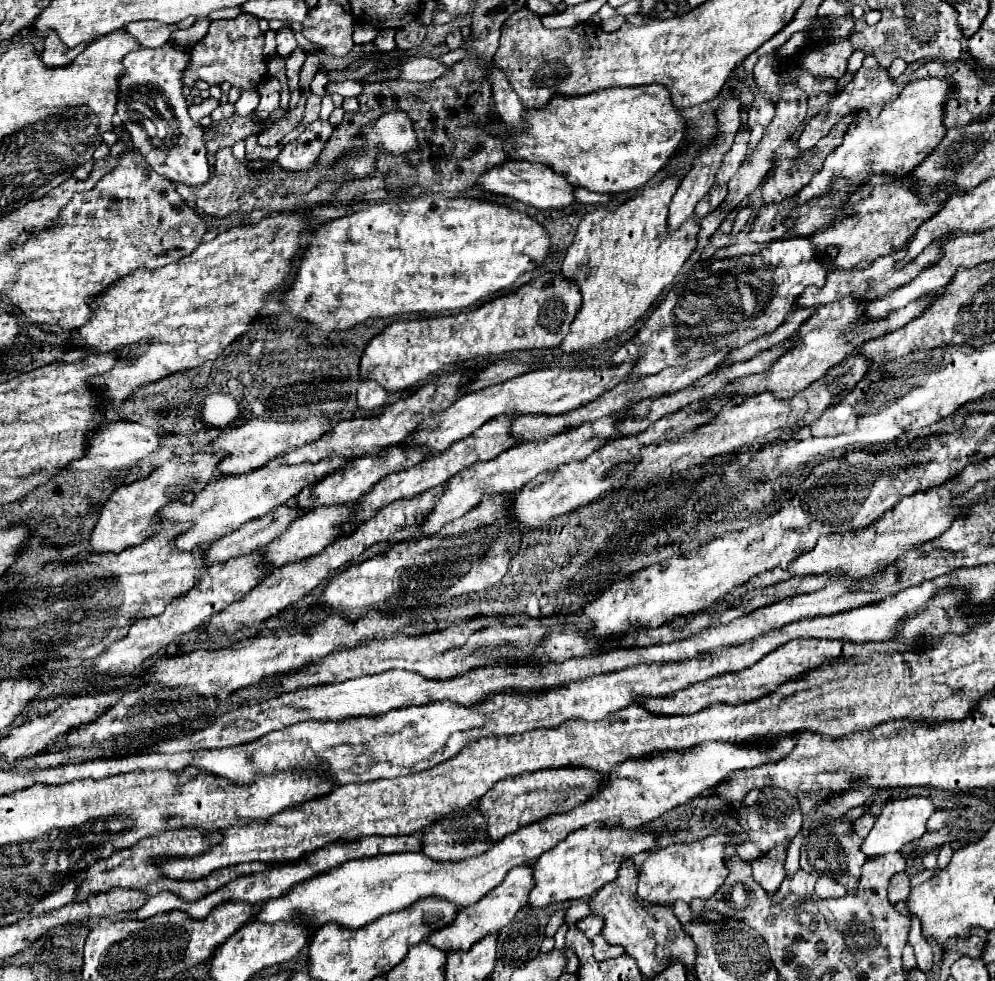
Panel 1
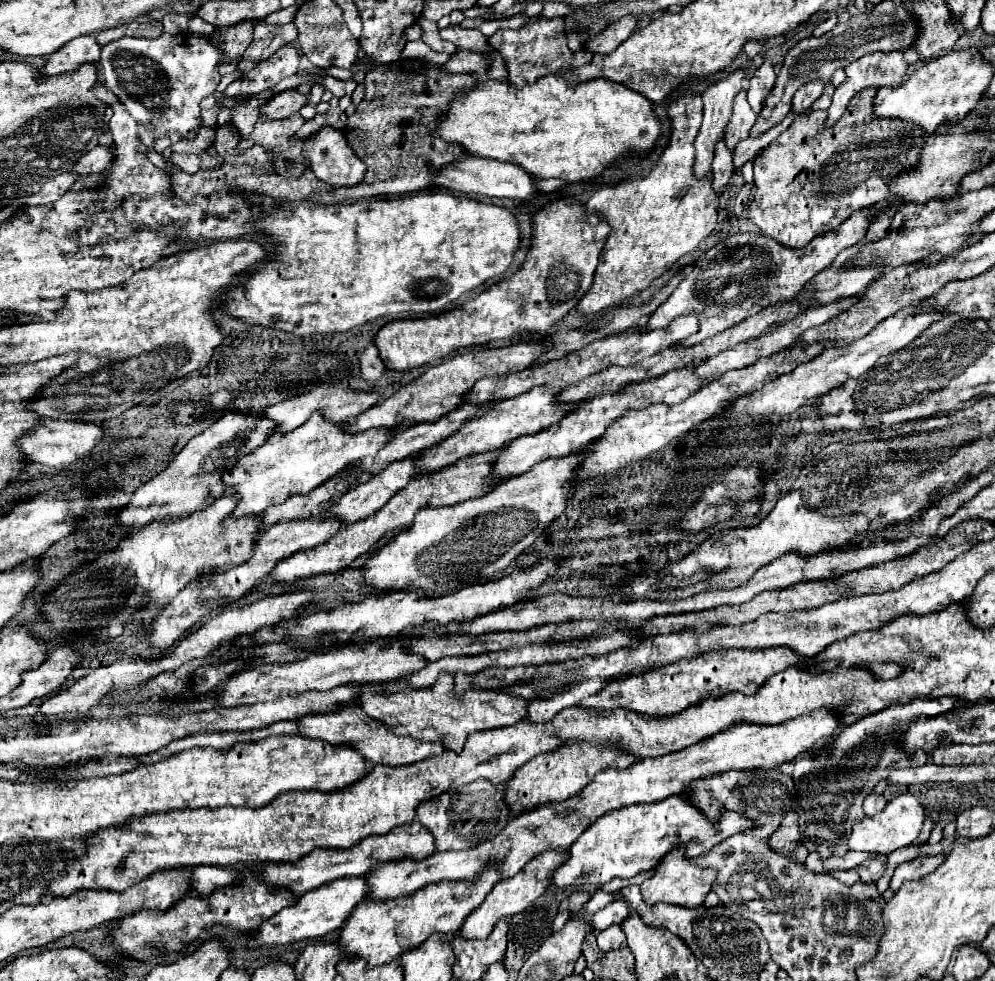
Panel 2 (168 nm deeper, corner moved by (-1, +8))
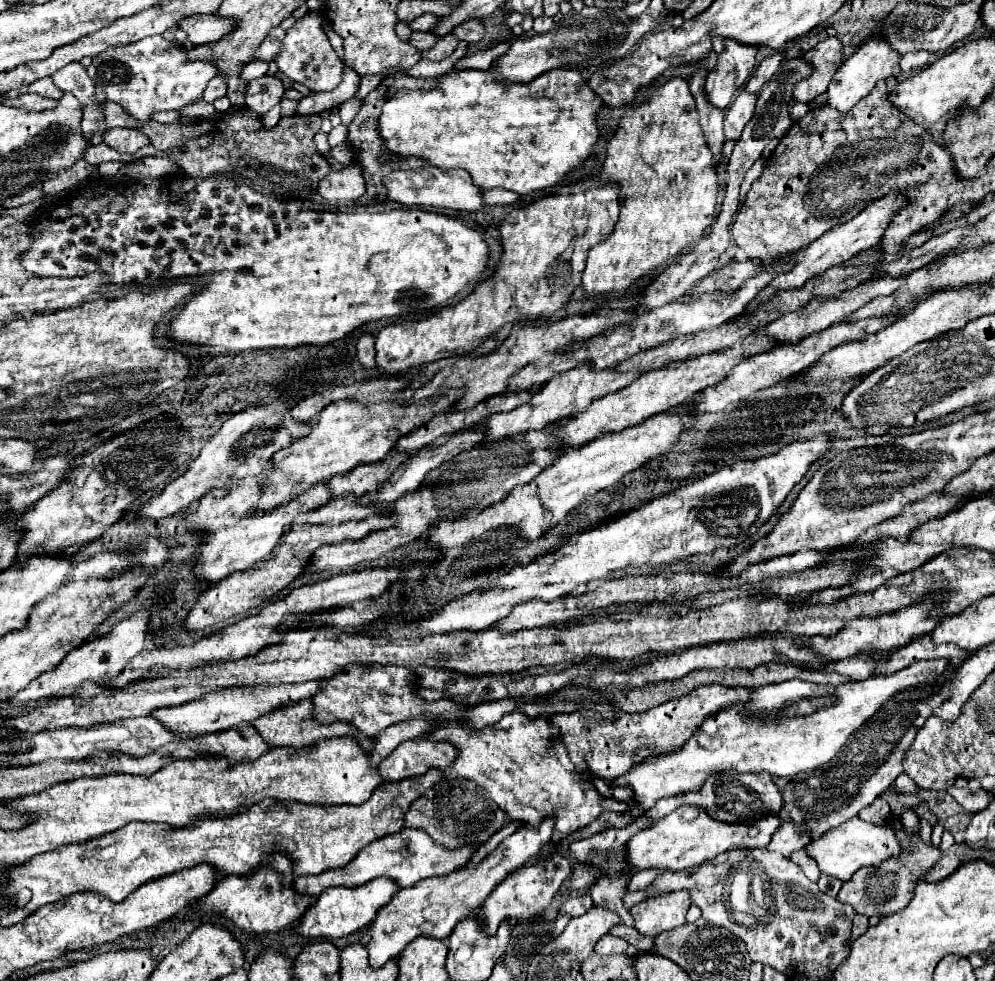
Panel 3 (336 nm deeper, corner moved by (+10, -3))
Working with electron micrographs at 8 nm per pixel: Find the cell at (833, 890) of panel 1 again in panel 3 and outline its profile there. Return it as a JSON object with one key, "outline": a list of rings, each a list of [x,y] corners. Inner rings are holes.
{"outline":[[[901,824],[901,832],[897,832],[897,836],[901,836],[901,856],[897,856],[897,860],[879,864],[877,868],[859,868],[851,880],[843,882],[843,886],[837,894],[839,902],[853,906],[853,910],[857,914],[879,916],[879,918],[899,912],[901,908],[905,908],[909,904],[909,898],[913,898],[915,886],[919,882],[917,876],[925,876],[925,872],[929,872],[933,868],[933,864],[937,864],[937,860],[941,860],[943,852],[939,848],[935,848],[931,842],[923,842],[921,836],[909,834],[903,828],[903,824]]]}

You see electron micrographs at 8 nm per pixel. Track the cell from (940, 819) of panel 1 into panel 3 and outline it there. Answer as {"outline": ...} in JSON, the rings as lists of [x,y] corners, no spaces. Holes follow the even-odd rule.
{"outline":[[[821,874],[821,878],[819,878],[819,888],[825,892],[825,894],[829,894],[829,896],[837,896],[837,892],[839,892],[839,888],[841,888],[841,880],[837,880],[837,878],[829,878],[829,876],[825,876],[825,874]]]}

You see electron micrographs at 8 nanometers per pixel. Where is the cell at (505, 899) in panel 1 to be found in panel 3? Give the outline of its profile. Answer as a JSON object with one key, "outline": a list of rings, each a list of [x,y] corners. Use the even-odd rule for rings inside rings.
{"outline":[[[553,854],[553,860],[549,860],[549,864],[527,864],[517,868],[517,872],[511,872],[483,902],[485,906],[481,908],[483,912],[483,920],[485,920],[485,932],[493,934],[497,932],[499,924],[507,918],[531,918],[535,914],[541,914],[553,900],[553,896],[559,892],[561,884],[569,878],[571,872],[571,864],[565,856]]]}

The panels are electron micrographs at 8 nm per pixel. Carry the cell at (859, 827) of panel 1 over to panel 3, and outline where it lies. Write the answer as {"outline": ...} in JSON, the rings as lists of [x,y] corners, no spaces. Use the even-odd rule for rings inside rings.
{"outline":[[[879,796],[871,806],[863,808],[859,812],[859,818],[869,822],[869,824],[885,824],[885,820],[889,820],[891,816],[891,810],[889,810],[889,804]]]}

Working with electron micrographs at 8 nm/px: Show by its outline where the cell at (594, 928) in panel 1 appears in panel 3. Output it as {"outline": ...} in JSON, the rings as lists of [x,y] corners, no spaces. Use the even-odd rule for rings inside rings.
{"outline":[[[617,924],[613,930],[611,930],[611,934],[615,934],[615,936],[621,936],[621,938],[625,938],[631,946],[635,946],[639,952],[643,952],[643,954],[649,954],[649,952],[653,952],[653,938],[649,938],[649,936],[643,936],[643,934],[639,934],[635,928],[631,928],[631,926],[625,926],[625,924]]]}

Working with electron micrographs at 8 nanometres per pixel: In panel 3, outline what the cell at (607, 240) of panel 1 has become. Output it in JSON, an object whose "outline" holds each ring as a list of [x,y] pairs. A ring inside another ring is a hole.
{"outline":[[[671,78],[659,86],[643,104],[631,106],[619,120],[615,136],[607,146],[607,160],[601,176],[623,176],[621,180],[621,214],[611,236],[597,244],[587,258],[583,288],[587,294],[623,292],[633,282],[659,268],[661,262],[675,260],[683,250],[693,248],[709,228],[717,202],[717,164],[705,144],[705,136],[695,110],[689,84],[683,78]]]}

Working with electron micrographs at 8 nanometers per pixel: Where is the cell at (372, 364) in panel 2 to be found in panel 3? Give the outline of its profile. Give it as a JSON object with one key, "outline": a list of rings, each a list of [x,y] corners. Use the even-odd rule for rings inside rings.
{"outline":[[[361,334],[357,342],[357,352],[359,352],[359,362],[365,368],[375,366],[375,338],[371,334]]]}

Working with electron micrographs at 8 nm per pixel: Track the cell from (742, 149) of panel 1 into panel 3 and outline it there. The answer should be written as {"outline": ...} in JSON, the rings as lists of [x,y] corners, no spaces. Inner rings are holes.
{"outline":[[[741,92],[725,116],[725,136],[727,140],[739,140],[745,124],[753,118],[753,108],[757,102],[757,94]]]}

